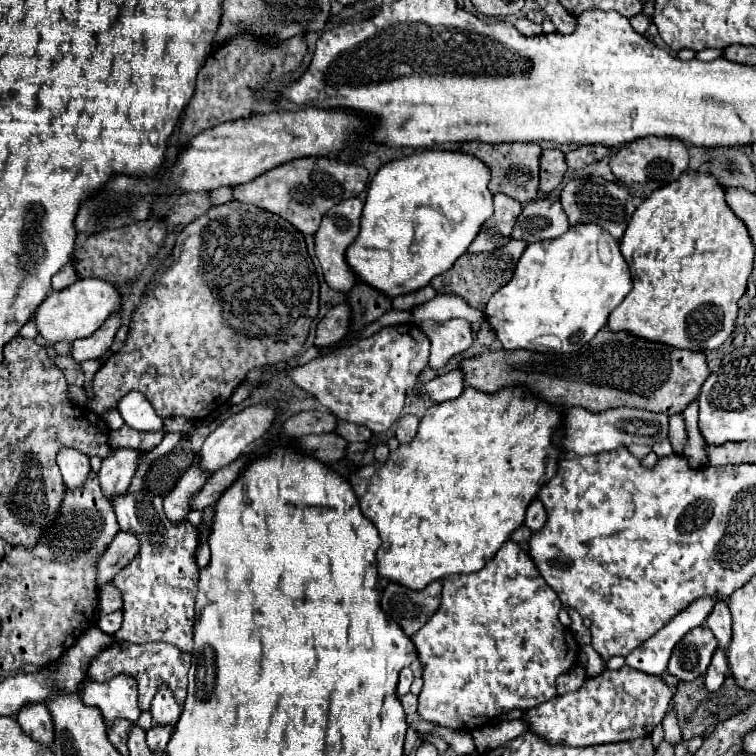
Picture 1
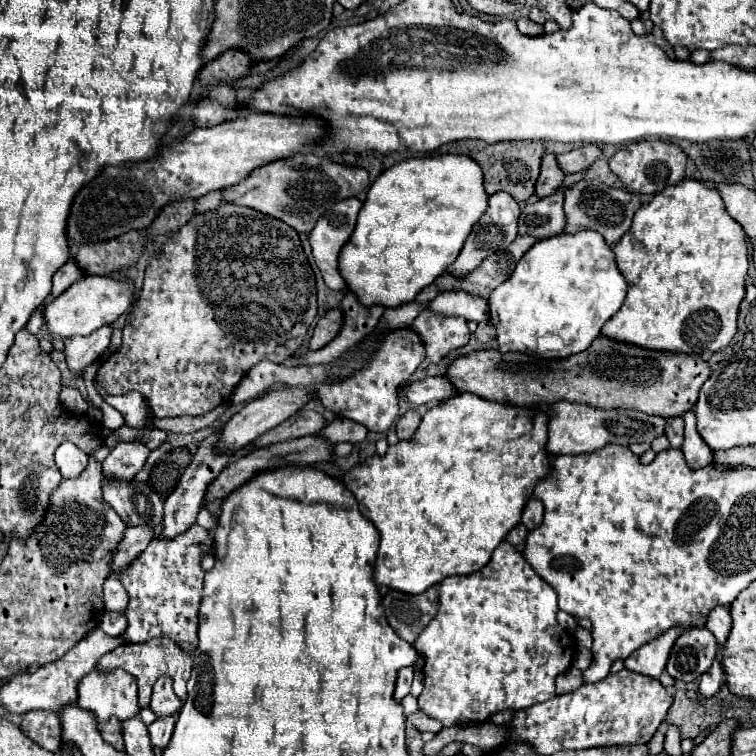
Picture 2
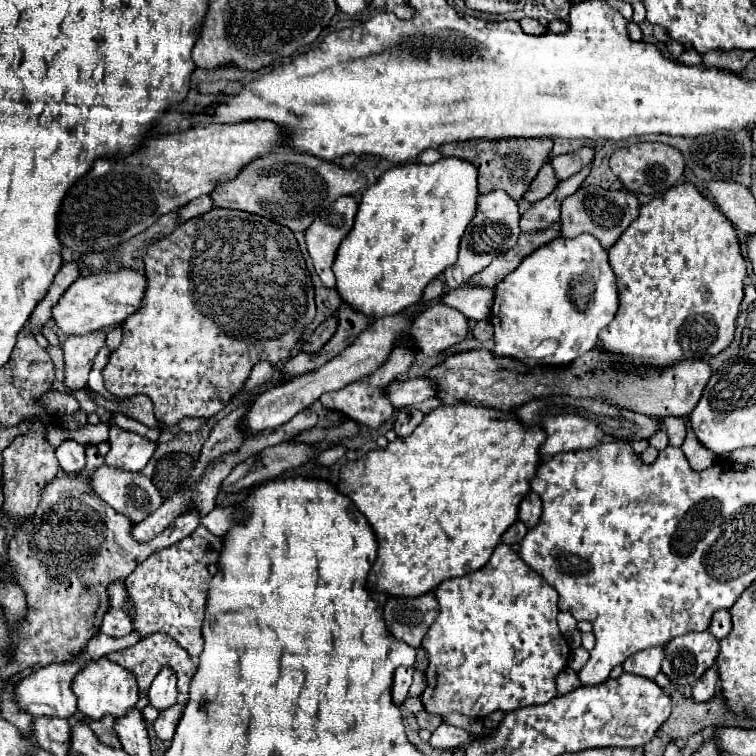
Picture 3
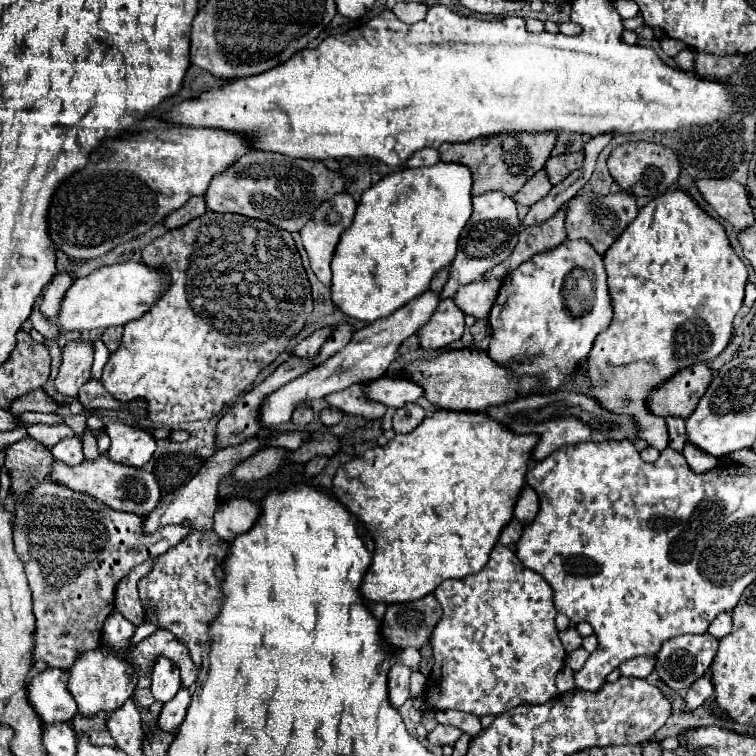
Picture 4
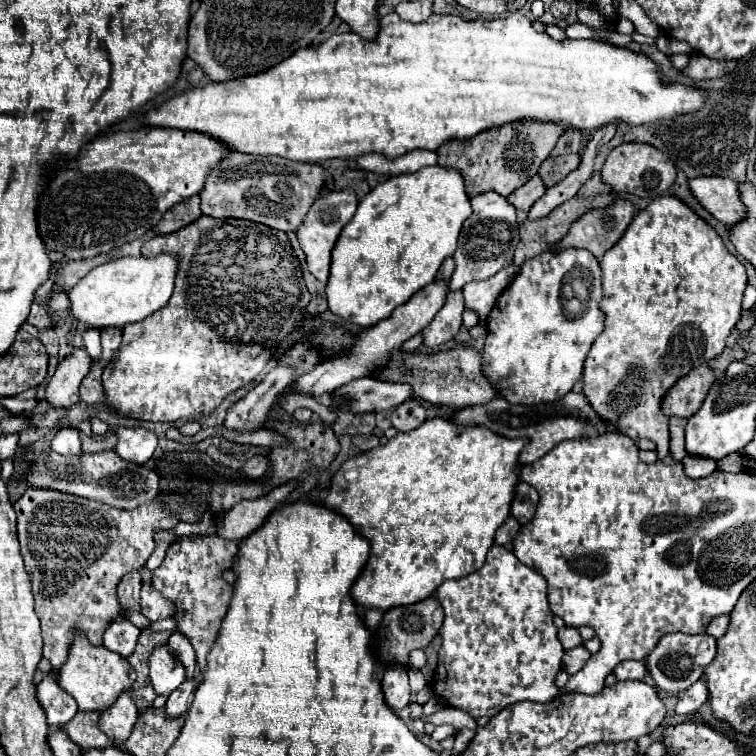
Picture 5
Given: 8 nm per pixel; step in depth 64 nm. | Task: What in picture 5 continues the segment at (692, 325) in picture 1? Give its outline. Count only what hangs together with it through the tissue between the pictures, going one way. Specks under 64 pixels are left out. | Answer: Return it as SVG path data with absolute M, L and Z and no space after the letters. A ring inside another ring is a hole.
M658 196L654 198L644 210L638 212L638 216L632 220L632 224L628 226L628 230L624 232L624 236L618 240L618 244L614 244L600 260L602 266L602 288L604 288L604 298L602 298L602 310L606 314L606 328L604 332L594 340L592 350L588 352L588 358L584 362L584 388L582 392L588 396L592 408L604 418L610 420L610 424L618 424L618 428L622 428L622 432L626 436L630 436L632 440L640 440L640 438L648 438L656 444L656 450L660 454L660 458L664 458L668 454L668 416L664 416L660 412L660 400L662 396L672 388L672 384L682 378L686 372L692 370L692 366L700 366L706 364L708 360L720 356L726 348L726 338L730 336L732 326L738 322L738 316L742 312L740 302L742 302L742 294L746 288L746 268L744 264L728 252L724 240L720 238L720 234L706 222L702 220L688 204L684 204L680 198L676 196Z

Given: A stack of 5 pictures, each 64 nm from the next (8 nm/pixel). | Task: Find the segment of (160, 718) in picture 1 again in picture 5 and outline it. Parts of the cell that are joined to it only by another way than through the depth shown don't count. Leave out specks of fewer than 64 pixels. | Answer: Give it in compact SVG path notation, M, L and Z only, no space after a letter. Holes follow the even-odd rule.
M166 644L156 646L150 656L150 680L158 696L170 696L184 682L182 666Z

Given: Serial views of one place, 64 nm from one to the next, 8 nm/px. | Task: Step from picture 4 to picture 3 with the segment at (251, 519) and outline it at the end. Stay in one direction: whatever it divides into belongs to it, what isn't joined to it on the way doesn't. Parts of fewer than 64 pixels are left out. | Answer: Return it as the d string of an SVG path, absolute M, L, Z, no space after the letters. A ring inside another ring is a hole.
M216 508L210 514L202 516L200 524L204 528L208 528L210 532L214 532L216 536L222 536L230 528L232 518L234 518L234 510L232 508Z

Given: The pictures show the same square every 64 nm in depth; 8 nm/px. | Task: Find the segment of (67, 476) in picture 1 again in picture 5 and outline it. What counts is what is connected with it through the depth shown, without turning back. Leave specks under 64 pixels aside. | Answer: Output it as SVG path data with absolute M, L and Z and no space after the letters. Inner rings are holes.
M66 426L66 428L58 430L54 440L52 440L52 450L62 454L62 456L80 456L82 448L80 448L78 430L72 428L72 426Z

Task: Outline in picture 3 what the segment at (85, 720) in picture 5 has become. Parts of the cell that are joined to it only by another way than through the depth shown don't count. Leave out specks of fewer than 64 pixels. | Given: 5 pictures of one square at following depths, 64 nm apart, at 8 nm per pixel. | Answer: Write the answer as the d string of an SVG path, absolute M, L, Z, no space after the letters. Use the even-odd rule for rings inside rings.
M106 716L106 720L96 720L96 722L90 722L90 728L94 730L94 734L100 738L100 742L104 742L106 746L112 746L112 748L122 748L116 732L114 732L114 716Z

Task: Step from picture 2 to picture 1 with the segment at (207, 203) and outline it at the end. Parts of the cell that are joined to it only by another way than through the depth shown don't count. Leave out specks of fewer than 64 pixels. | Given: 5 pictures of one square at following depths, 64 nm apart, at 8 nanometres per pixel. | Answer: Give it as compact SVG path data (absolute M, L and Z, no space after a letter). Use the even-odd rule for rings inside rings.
M230 186L218 188L218 190L212 192L212 204L214 204L214 206L218 206L218 204L226 204L226 202L232 200L232 196L234 196L234 188L230 188Z

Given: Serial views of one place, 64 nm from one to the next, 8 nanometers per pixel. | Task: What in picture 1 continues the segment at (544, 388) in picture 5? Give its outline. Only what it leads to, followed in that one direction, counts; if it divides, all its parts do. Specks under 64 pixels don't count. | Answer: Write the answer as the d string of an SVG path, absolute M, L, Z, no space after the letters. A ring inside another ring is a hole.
M576 224L554 240L534 242L526 246L512 280L498 292L494 292L494 296L486 304L486 318L506 350L532 350L538 336L554 334L562 340L562 352L576 352L596 336L596 332L606 324L608 314L624 300L630 288L630 266L626 266L626 260L620 252L620 242L598 224Z

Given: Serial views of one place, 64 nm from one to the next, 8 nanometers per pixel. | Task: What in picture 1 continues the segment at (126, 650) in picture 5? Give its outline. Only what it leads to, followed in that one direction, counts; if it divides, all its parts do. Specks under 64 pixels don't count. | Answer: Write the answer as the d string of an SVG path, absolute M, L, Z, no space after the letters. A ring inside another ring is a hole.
M116 610L116 612L112 612L100 620L100 630L106 634L114 634L120 628L120 624L122 624L122 612Z

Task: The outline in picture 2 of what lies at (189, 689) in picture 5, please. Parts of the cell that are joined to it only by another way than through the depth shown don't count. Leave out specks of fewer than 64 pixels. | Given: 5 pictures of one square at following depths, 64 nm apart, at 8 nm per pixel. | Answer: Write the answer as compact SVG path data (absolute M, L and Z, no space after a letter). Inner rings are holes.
M166 718L166 720L154 720L150 726L148 726L148 734L150 734L150 742L152 746L160 746L164 748L172 736L172 730L174 730L174 724L176 724L176 718Z

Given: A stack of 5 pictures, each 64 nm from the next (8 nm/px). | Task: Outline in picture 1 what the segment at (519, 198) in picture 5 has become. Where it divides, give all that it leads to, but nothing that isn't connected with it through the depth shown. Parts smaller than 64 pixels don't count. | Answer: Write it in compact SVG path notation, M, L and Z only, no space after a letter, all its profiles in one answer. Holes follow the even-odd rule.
M544 150L540 156L540 190L554 190L568 170L562 150Z

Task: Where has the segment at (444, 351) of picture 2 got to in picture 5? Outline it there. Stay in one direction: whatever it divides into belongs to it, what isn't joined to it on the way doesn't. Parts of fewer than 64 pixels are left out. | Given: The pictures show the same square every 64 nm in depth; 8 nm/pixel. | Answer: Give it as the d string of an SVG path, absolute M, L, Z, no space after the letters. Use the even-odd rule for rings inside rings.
M450 292L446 298L446 304L440 308L440 312L434 316L434 320L422 332L424 346L434 350L434 348L446 344L448 340L452 340L462 326L462 312L464 312L462 294Z

